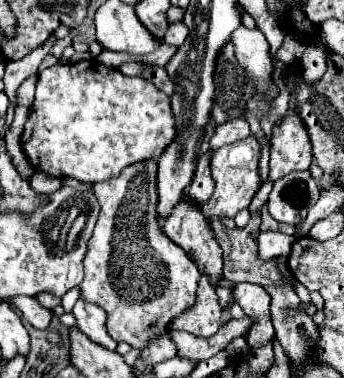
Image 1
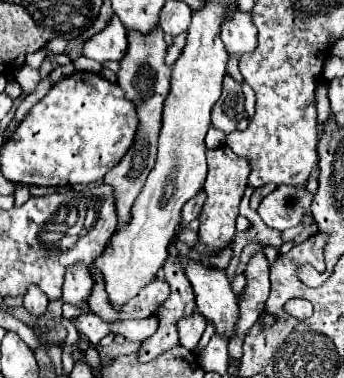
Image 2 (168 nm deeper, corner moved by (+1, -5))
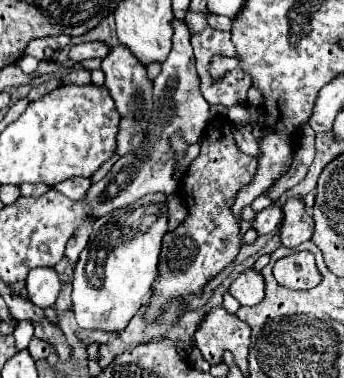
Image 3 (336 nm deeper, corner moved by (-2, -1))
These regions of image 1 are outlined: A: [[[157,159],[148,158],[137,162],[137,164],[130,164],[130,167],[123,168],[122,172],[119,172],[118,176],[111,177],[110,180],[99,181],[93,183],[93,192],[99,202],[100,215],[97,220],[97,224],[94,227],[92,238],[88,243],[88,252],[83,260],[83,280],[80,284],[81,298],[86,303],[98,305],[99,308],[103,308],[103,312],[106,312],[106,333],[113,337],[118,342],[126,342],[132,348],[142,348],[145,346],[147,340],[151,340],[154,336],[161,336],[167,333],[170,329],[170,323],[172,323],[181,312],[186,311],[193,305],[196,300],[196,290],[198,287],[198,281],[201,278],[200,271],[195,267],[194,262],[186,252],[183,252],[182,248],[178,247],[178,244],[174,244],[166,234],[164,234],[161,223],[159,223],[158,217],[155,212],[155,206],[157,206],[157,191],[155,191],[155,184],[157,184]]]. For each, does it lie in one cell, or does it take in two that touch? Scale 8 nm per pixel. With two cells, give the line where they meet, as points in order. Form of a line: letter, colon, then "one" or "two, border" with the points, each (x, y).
A: one

